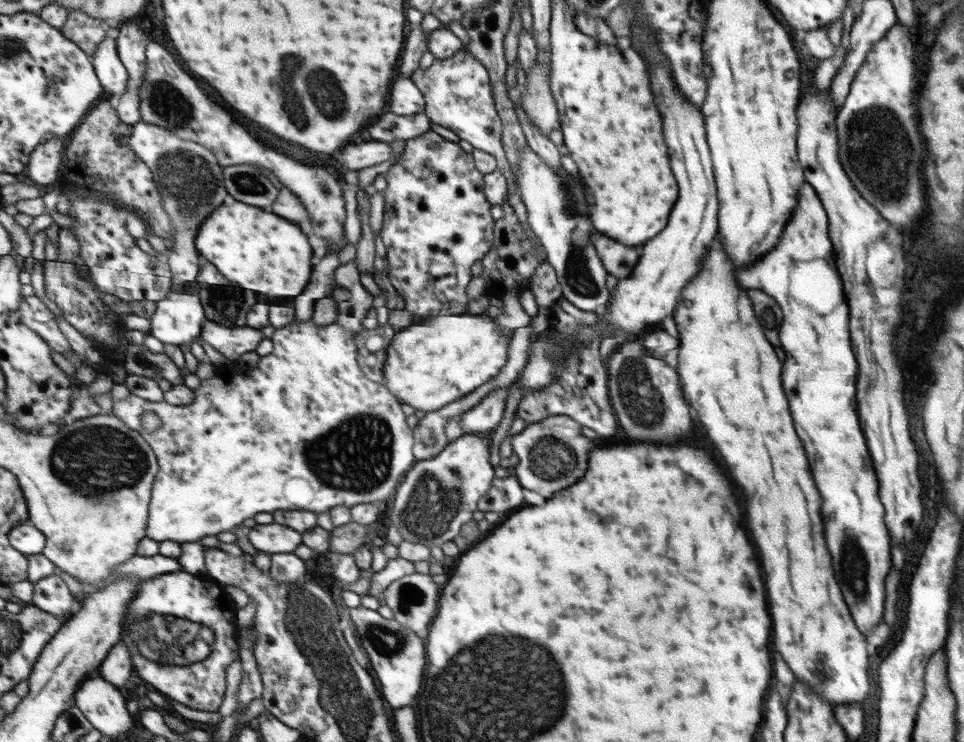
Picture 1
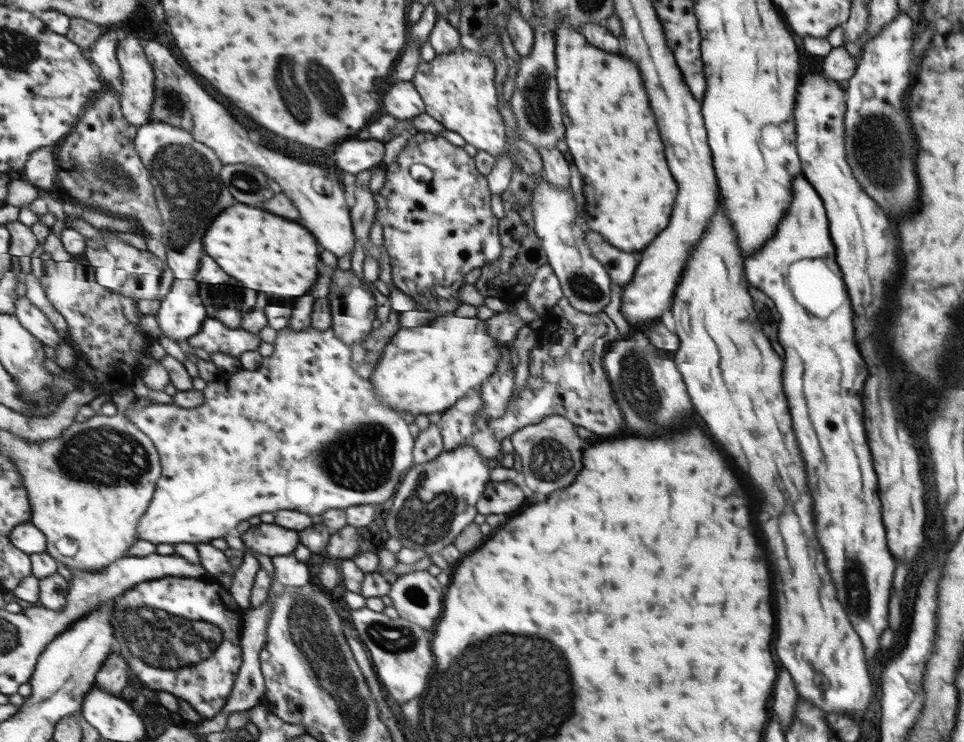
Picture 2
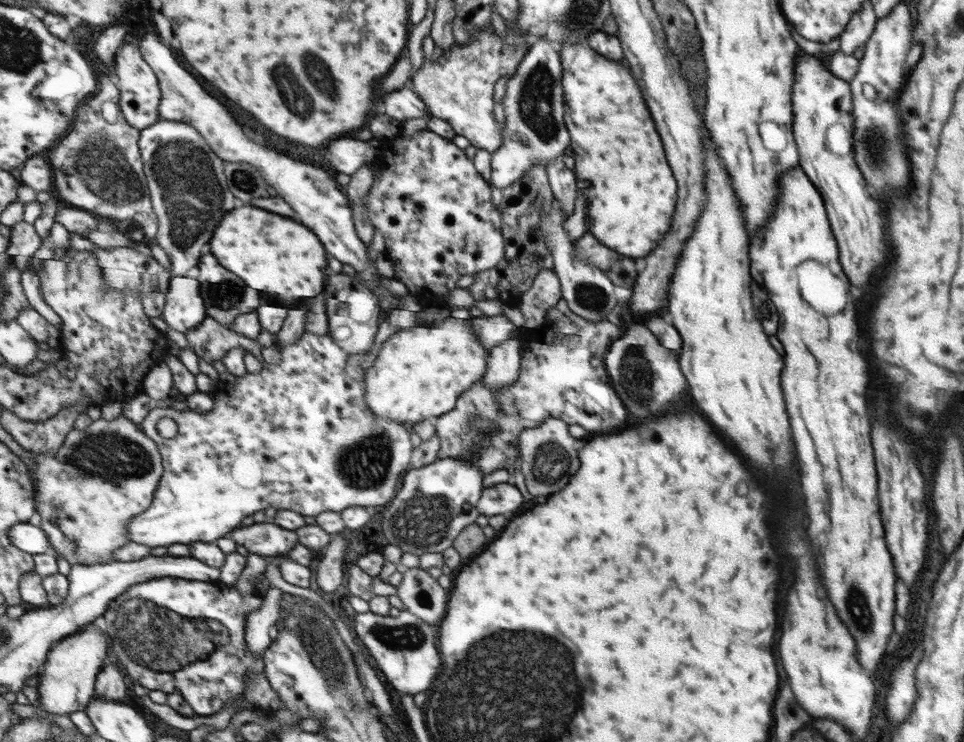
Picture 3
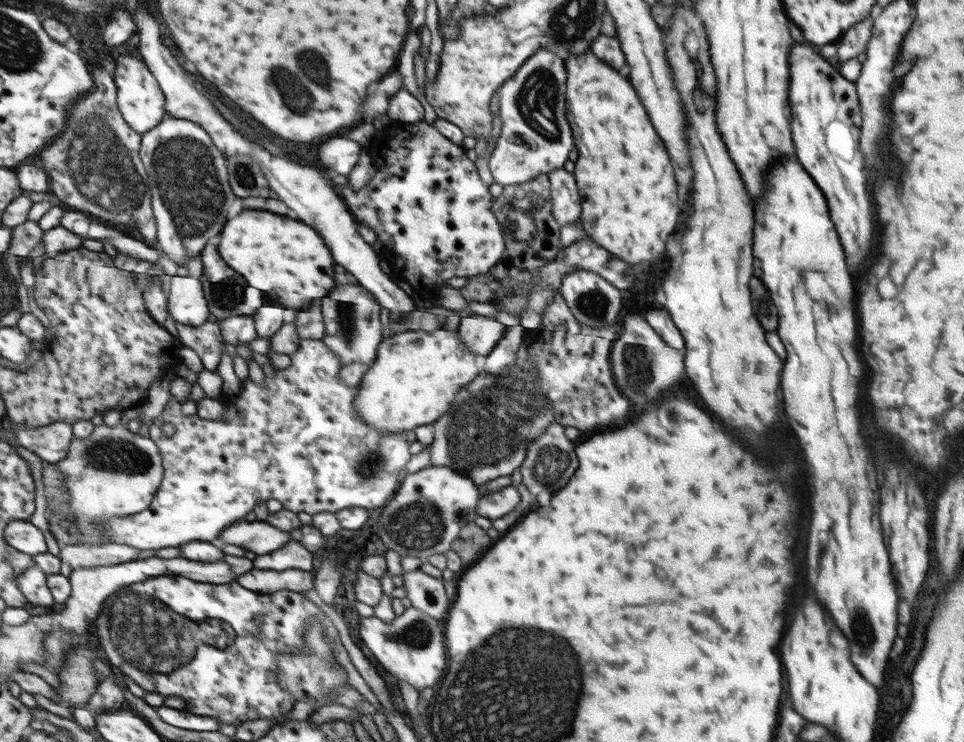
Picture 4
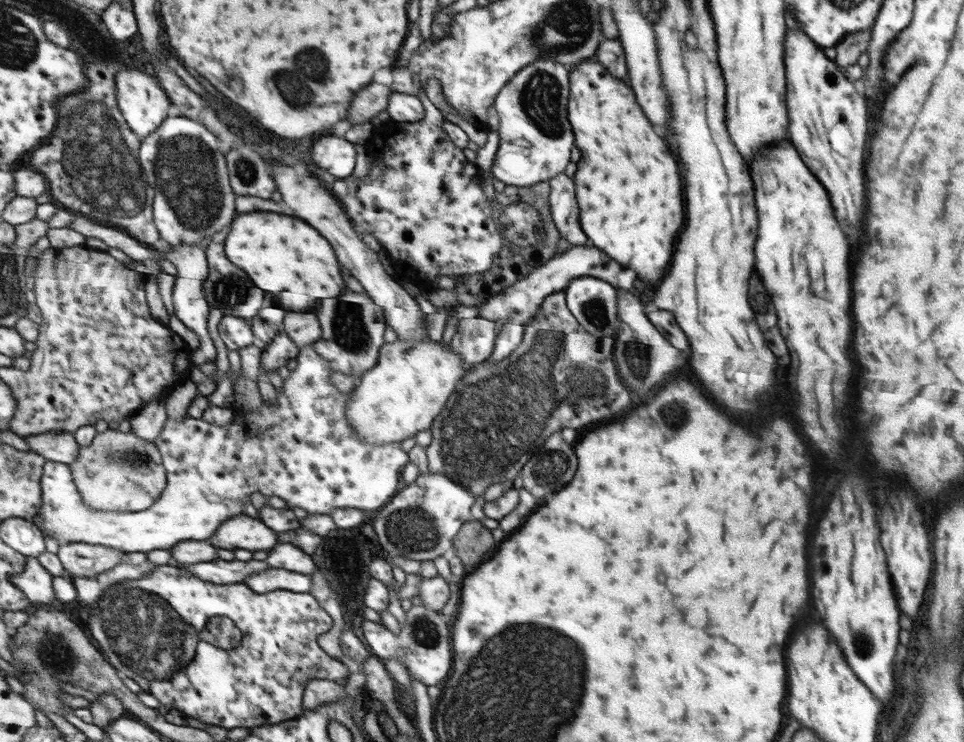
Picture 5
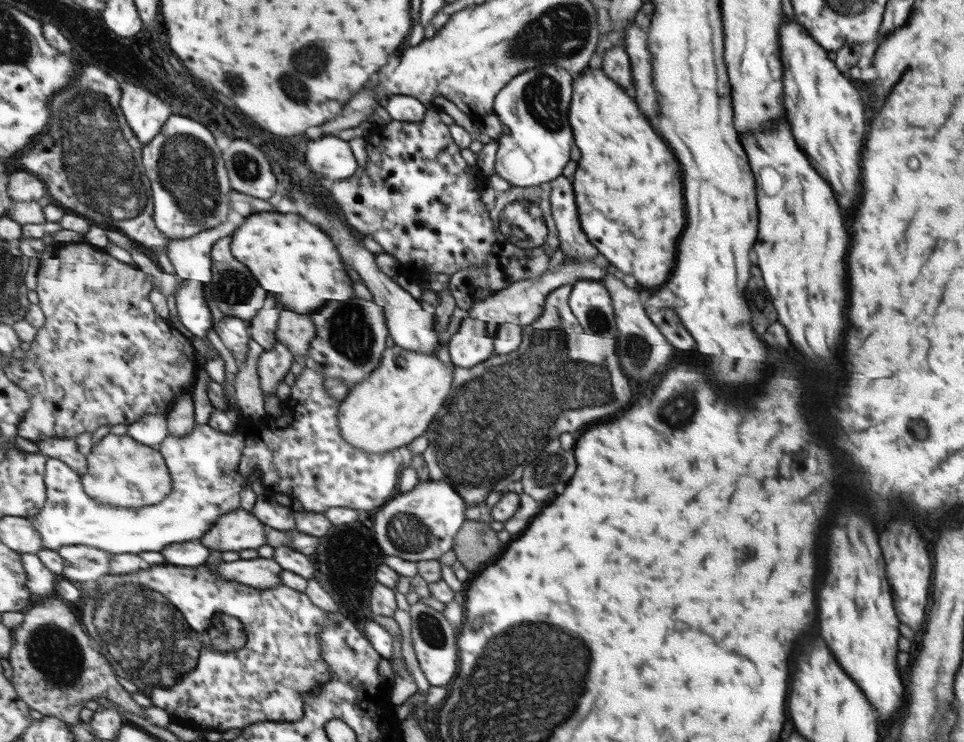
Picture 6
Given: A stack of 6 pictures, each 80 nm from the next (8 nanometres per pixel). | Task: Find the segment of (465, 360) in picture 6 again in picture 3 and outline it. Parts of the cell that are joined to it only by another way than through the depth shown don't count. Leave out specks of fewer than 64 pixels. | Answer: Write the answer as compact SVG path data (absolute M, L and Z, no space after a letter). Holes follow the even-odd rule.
M503 314L489 317L469 318L470 324L473 325L473 331L477 333L481 343L487 350L500 342L507 340L515 330L518 330L513 323L509 323Z

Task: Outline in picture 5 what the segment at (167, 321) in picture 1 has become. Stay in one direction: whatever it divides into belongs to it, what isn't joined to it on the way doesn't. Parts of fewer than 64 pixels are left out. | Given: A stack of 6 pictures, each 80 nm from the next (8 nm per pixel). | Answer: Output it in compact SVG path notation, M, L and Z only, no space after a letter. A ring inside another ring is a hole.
M177 276L173 289L174 314L200 338L200 348L195 352L193 362L205 364L209 358L217 358L217 348L207 328L211 306L207 301L204 281Z

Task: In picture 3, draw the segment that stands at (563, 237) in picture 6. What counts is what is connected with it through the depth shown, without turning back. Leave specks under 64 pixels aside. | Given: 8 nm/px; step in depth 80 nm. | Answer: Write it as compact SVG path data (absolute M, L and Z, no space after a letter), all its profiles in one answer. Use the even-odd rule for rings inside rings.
M561 157L548 161L544 165L547 185L554 201L557 201L558 208L562 208L562 214L567 214L569 217L575 204L575 190L577 190L575 176L571 170L565 168Z

